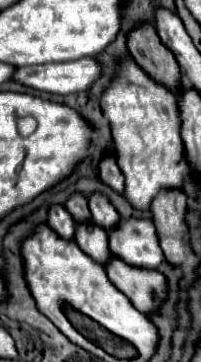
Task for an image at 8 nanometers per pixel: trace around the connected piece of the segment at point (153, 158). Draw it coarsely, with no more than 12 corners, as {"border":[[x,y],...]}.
{"border":[[126,57],[104,89],[124,195],[182,187],[176,95]]}

